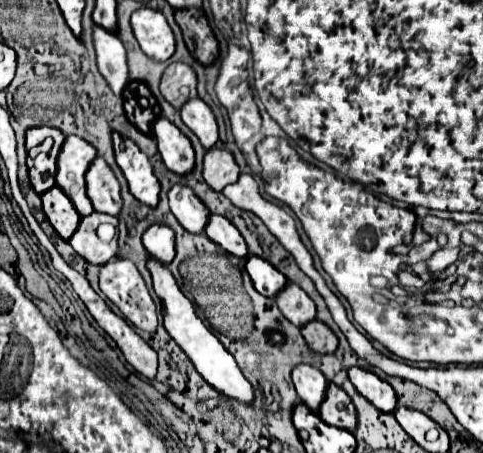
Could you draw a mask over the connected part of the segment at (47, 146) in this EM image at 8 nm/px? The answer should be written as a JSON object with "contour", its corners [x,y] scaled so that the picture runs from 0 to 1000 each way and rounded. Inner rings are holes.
{"contour":[[[66,280],[66,285],[54,289],[54,333],[58,333],[62,400],[66,400],[66,413],[75,417],[75,426],[83,426],[83,430],[116,408],[116,400],[112,400],[116,351],[120,351],[120,338],[128,329],[128,311],[133,307],[137,307],[137,298],[124,285],[116,285],[116,280]],[[87,382],[99,382],[99,391],[87,395]]]}

